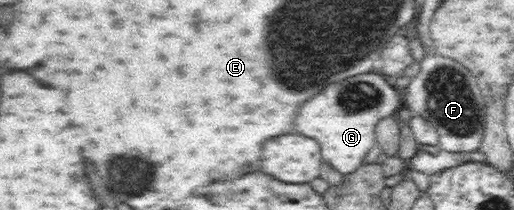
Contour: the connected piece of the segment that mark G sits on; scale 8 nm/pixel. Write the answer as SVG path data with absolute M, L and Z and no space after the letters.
M379 71L362 73L358 77L348 77L348 81L340 81L340 83L332 83L332 85L324 87L324 91L320 91L314 97L314 101L310 101L310 105L304 105L300 109L300 115L296 117L294 123L296 123L296 131L300 135L312 137L320 143L324 161L328 161L336 171L346 175L354 173L362 166L362 160L368 155L368 151L377 146L376 125L378 125L378 121L395 115L403 104L402 97L388 77Z

